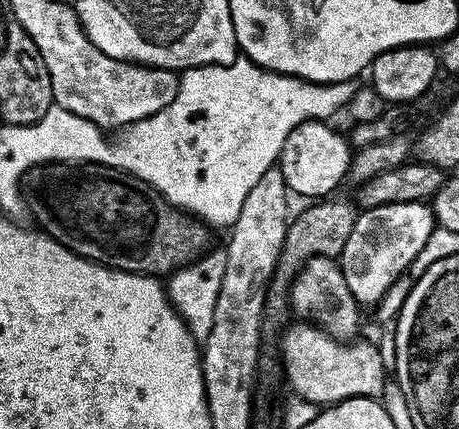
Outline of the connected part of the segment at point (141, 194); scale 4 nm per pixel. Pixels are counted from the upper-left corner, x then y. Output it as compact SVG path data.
M46 164L28 175L23 186L23 197L28 213L37 214L36 225L44 233L71 252L97 262L100 266L110 266L112 270L168 276L174 270L189 265L194 258L200 258L211 246L210 227L200 218L172 206L153 186L133 174L112 170L110 166Z

